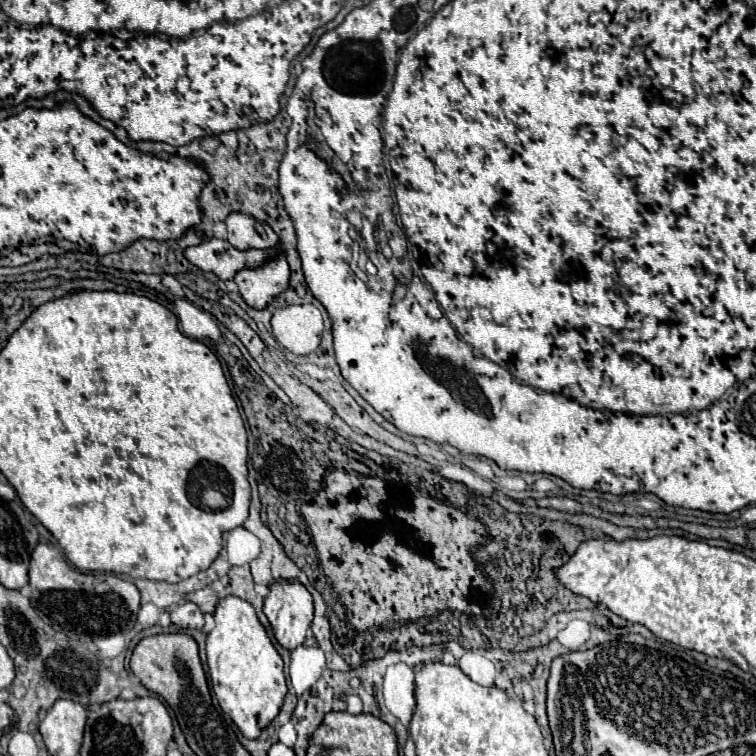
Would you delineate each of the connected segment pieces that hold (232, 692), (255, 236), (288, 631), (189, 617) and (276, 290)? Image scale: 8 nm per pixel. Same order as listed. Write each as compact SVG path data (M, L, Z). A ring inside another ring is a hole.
M226 597L216 607L214 619L216 627L206 639L212 689L224 715L238 725L242 735L248 739L258 739L262 729L268 727L280 713L288 693L282 671L284 661L248 601L240 597Z
M230 213L226 217L227 240L241 251L266 249L266 247L276 245L278 237L276 237L276 233L272 229L264 229L264 237L258 234L260 233L260 223L264 223L264 221L258 221L252 215Z
M280 579L274 581L270 585L270 593L264 599L264 613L268 617L268 621L274 627L274 635L280 641L280 645L284 645L286 649L296 649L298 645L304 643L308 627L312 623L314 617L314 605L312 605L312 595L308 593L308 589L298 581L298 579Z
M182 601L172 609L172 623L180 629L202 629L204 615L192 601Z
M284 257L270 261L258 269L238 271L234 277L242 299L254 309L266 309L268 303L288 289L290 265Z

